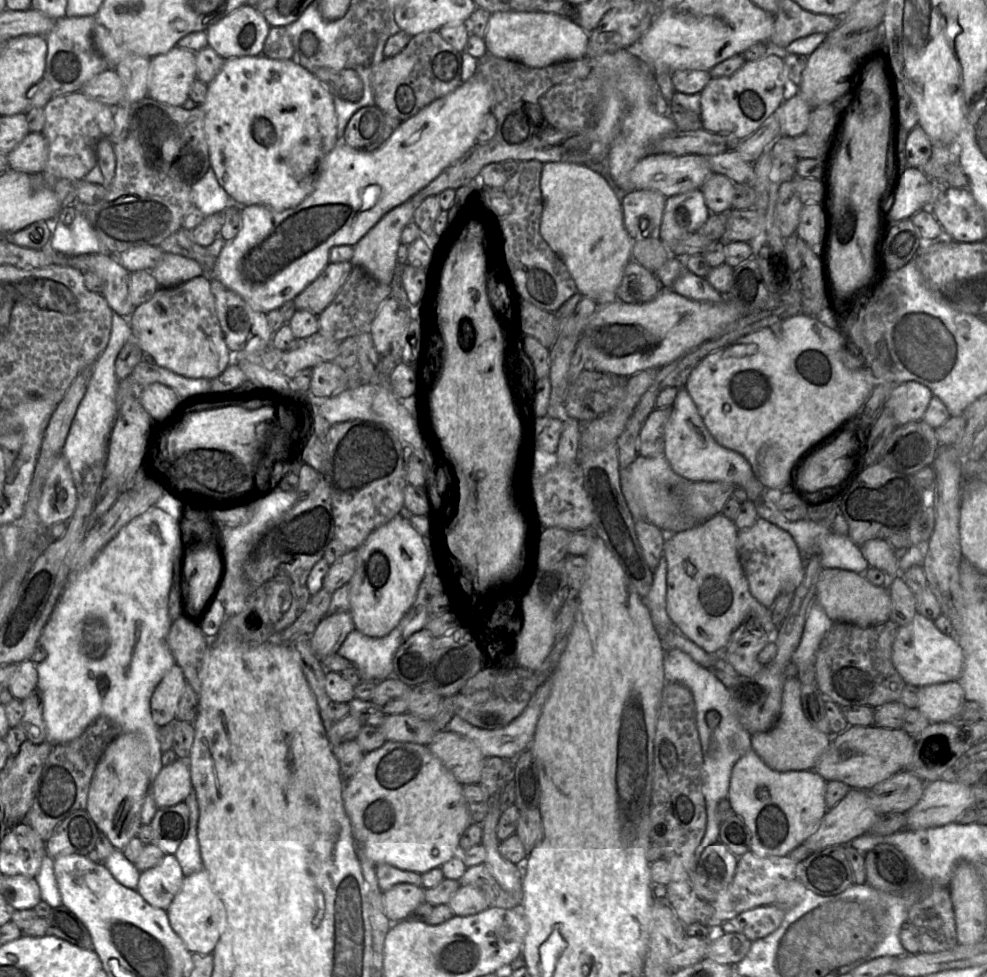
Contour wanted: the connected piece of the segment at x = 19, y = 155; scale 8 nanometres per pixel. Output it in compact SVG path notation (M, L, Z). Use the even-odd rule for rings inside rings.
M30 132L7 154L8 168L26 173L42 173L48 159L48 144L42 132Z

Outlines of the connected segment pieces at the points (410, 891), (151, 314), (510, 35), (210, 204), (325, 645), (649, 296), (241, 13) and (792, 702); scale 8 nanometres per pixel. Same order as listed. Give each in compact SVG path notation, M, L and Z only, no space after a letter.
M401 883L382 893L386 916L391 923L406 919L425 902L425 888Z
M197 276L170 288L159 288L145 303L134 308L128 318L132 337L142 351L151 356L153 363L188 378L213 379L219 376L230 363L229 351L216 313L214 297L210 290L210 280Z
M500 11L491 13L484 36L487 52L503 59L520 62L531 68L584 58L589 33L575 21L543 12Z
M212 168L192 186L190 199L193 206L205 216L223 212L230 205L236 204L218 183Z
M349 611L325 616L310 637L311 648L319 659L337 653L353 629L355 624Z
M635 260L625 267L624 275L617 290L617 300L630 304L642 304L654 299L663 289L654 273Z
M243 5L206 30L208 46L224 60L259 56L270 28L255 7Z
M788 677L783 685L781 709L775 725L768 731L751 735L753 750L767 766L779 772L813 770L831 743L832 736L815 728L805 717L801 705L801 685L797 677Z

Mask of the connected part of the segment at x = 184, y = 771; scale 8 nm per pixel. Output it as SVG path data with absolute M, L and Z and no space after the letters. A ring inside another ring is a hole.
M177 759L170 765L163 766L151 782L151 790L158 809L183 802L192 792L187 760Z

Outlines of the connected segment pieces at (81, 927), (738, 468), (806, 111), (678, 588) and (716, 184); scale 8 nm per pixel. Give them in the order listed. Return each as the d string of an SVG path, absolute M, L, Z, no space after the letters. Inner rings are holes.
M65 905L52 908L51 913L43 917L47 920L47 935L53 935L86 950L94 950L94 945L89 930L82 920Z
M678 388L672 413L664 428L663 454L677 475L692 482L728 482L741 488L754 487L754 476L749 462L741 454L716 442L705 426L685 388Z
M798 93L782 103L781 135L798 137L804 134L809 124L811 111L812 108Z
M719 513L688 529L667 534L663 545L663 556L667 561L667 615L681 634L710 654L721 655L732 632L749 617L756 618L771 639L778 629L773 622L771 609L759 603L750 593L737 554L737 534L734 522Z
M712 173L700 190L711 214L721 214L731 209L735 184L726 176Z

